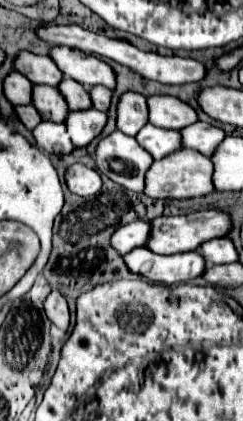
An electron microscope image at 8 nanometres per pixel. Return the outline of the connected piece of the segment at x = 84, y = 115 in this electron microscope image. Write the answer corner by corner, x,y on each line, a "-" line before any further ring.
97,109
87,111
71,111
65,119
65,127
69,129
71,141
75,147
85,147
91,143
93,137
97,137
107,123
107,113

